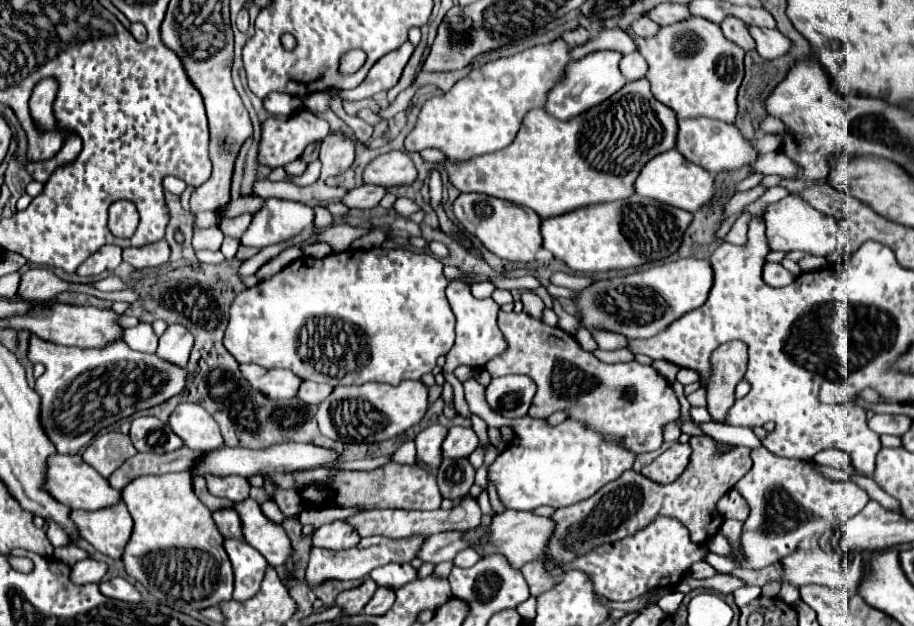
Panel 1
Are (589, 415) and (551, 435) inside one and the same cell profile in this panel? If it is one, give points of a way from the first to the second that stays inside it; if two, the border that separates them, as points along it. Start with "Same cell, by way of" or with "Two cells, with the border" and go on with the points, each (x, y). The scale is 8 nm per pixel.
Two cells, with the border (568, 419), (582, 422), (585, 427), (589, 427), (590, 430), (601, 434), (602, 438), (621, 444), (626, 450), (636, 455)

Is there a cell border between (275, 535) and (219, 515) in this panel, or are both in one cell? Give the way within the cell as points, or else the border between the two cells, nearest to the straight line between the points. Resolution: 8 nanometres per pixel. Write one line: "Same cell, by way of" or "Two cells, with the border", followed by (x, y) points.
Two cells, with the border (234, 509), (236, 510), (236, 512), (238, 512), (238, 514), (240, 515), (240, 520), (242, 521), (242, 532), (244, 541)

